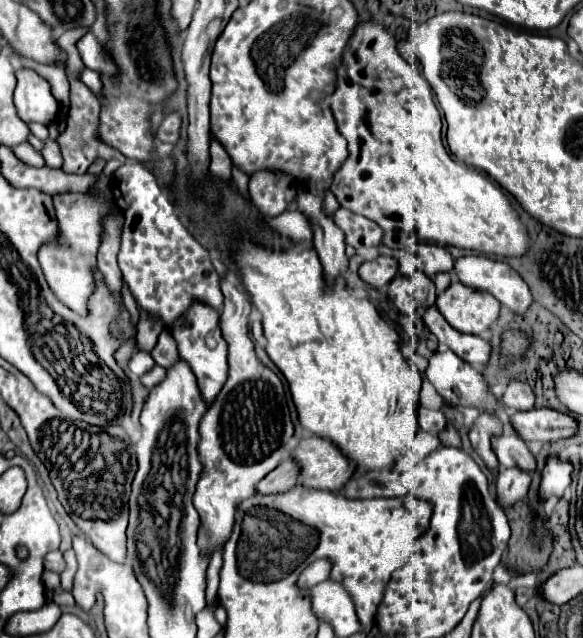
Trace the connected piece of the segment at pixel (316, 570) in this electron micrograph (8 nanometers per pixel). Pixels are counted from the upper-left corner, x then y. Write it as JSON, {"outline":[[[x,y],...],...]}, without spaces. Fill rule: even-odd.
{"outline":[[[318,560],[318,562],[312,562],[310,566],[304,568],[304,572],[300,574],[296,584],[300,588],[312,588],[312,586],[324,582],[328,578],[328,574],[330,574],[330,562],[328,560]]]}

